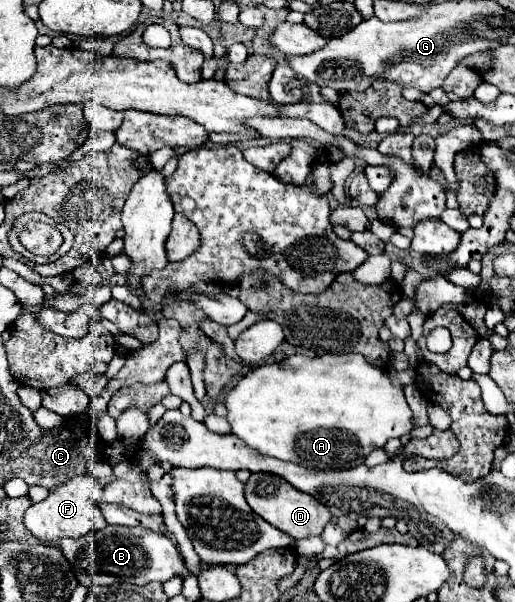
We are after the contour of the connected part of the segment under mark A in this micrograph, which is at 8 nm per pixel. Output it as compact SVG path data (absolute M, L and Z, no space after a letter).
M359 353L305 357L291 355L279 363L251 369L227 395L227 421L233 433L249 447L263 455L299 463L309 469L351 469L365 457L381 449L391 437L403 437L413 429L413 411L409 409L403 389L393 385L387 371L373 367Z

